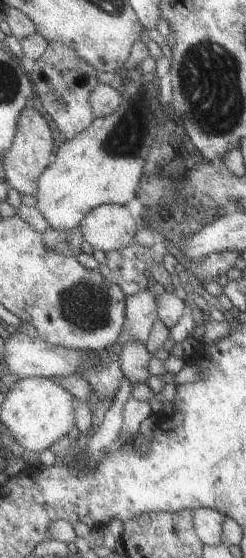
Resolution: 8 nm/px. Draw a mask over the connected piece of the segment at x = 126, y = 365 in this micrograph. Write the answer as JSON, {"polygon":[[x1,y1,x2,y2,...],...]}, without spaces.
{"polygon":[[125,342,117,355,123,375,131,385,146,383,150,378,148,363,151,355,143,342]]}

